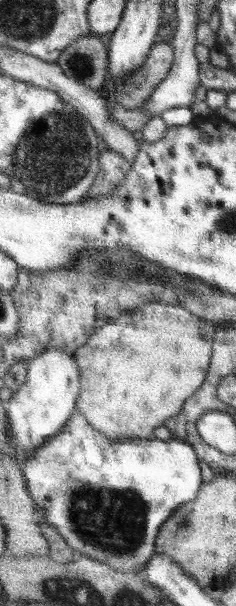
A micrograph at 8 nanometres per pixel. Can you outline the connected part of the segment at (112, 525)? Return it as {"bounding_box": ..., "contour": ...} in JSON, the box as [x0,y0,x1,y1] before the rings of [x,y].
{"bounding_box":[21,412,203,573],"contour":[[[78,412],[74,417],[69,418],[66,425],[60,429],[60,433],[52,435],[50,439],[46,439],[44,445],[38,447],[34,453],[28,453],[26,465],[24,465],[24,469],[21,471],[26,480],[26,489],[30,497],[32,497],[34,505],[38,504],[40,514],[46,518],[46,522],[48,522],[53,529],[56,529],[57,533],[60,533],[60,536],[67,542],[67,545],[76,552],[77,556],[86,555],[87,557],[92,557],[124,573],[138,573],[141,572],[141,567],[143,567],[155,553],[155,538],[163,523],[174,513],[174,509],[179,508],[183,503],[188,503],[196,499],[199,488],[203,483],[198,459],[199,457],[196,455],[194,448],[189,443],[186,443],[184,440],[178,440],[176,437],[172,437],[170,440],[161,440],[152,437],[150,439],[133,438],[124,439],[122,441],[108,441],[100,431],[96,431]]]}

